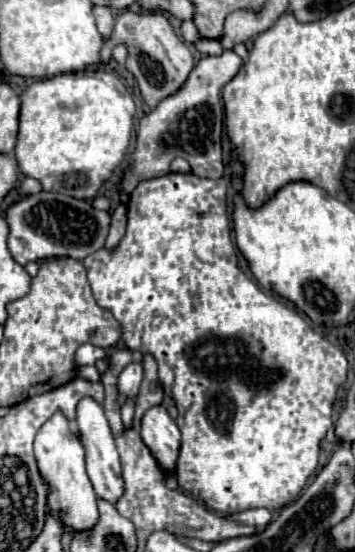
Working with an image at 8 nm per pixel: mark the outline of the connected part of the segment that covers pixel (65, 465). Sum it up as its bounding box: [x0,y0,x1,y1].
[34,410,98,532]

